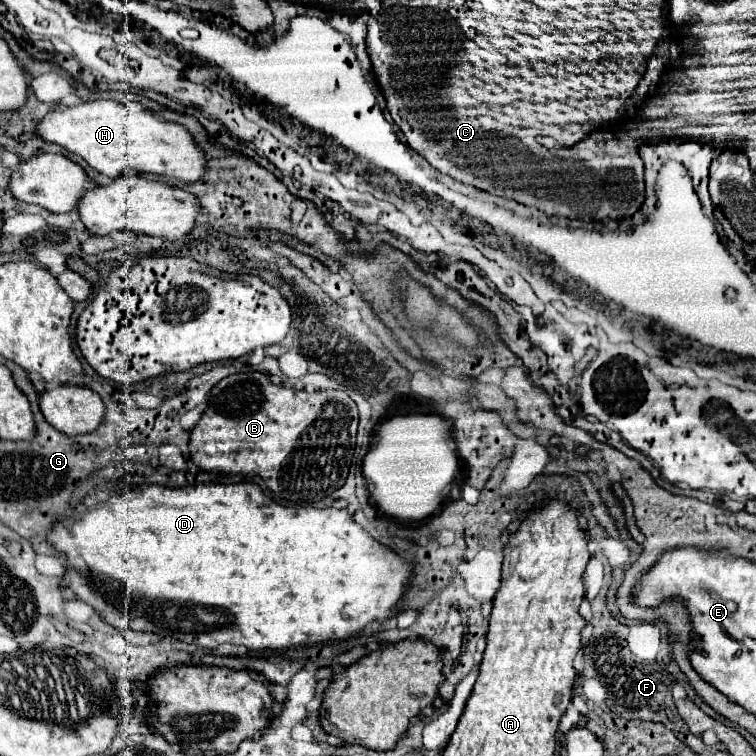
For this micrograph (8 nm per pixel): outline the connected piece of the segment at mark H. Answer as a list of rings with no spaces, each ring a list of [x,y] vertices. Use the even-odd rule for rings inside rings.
[[[95,100],[71,108],[59,106],[39,122],[37,132],[47,142],[79,154],[91,168],[107,178],[119,178],[133,168],[139,176],[191,184],[199,182],[199,178],[203,178],[203,170],[207,170],[207,156],[195,138],[191,138],[191,132],[175,122],[155,118],[155,114],[139,102],[121,104],[113,100]]]

